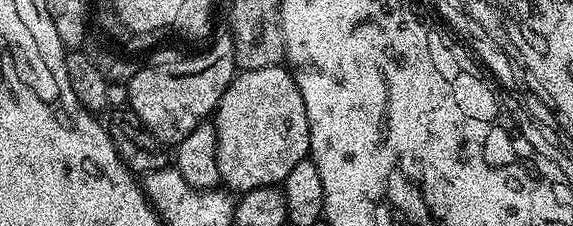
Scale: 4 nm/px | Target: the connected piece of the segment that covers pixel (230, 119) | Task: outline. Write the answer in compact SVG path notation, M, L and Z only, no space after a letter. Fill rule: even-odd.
M285 66L238 71L227 86L223 98L217 103L215 127L221 184L237 194L250 192L256 188L284 185L287 174L291 174L292 168L309 156L307 106L303 106L303 94L299 94L299 86L292 71Z

